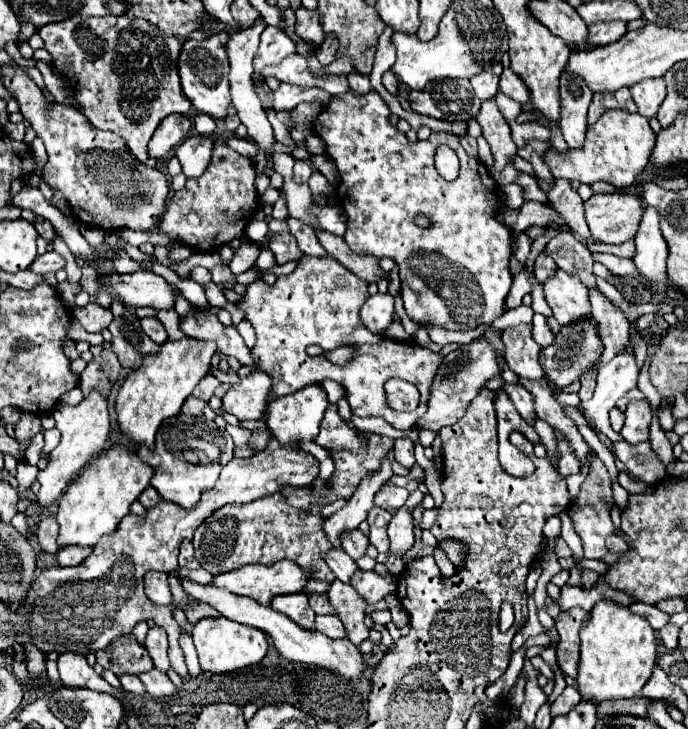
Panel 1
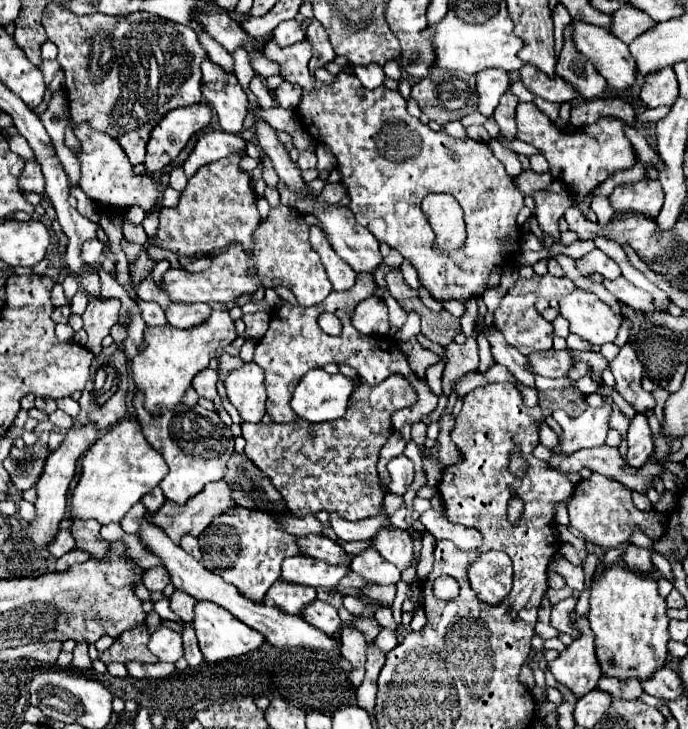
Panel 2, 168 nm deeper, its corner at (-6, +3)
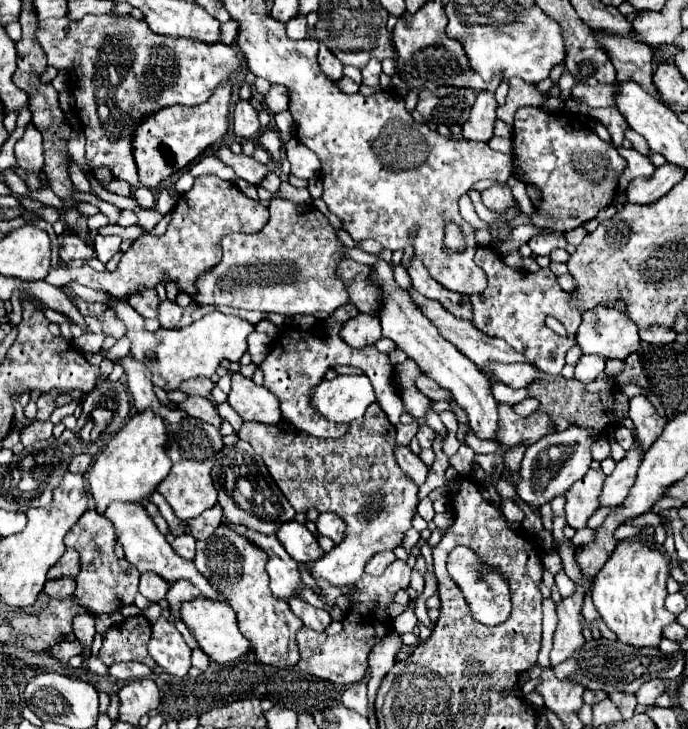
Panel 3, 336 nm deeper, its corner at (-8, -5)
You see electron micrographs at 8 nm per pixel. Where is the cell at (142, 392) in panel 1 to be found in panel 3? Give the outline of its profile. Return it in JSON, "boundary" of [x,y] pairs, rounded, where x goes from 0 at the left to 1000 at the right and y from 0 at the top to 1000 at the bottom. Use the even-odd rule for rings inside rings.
{"boundary":[[[166,414],[160,417],[160,422],[186,450],[183,461],[192,469],[192,488],[198,488],[198,494],[206,494],[215,502],[215,508],[221,510],[221,527],[241,535],[253,535],[262,529],[265,521],[282,516],[305,519],[326,494],[331,497],[349,494],[352,486],[360,480],[360,461],[372,450],[369,444],[349,433],[320,431],[317,425],[311,425],[294,433],[291,439],[279,442],[267,453],[233,450],[230,455],[215,455],[209,450],[209,436],[186,414]]]}

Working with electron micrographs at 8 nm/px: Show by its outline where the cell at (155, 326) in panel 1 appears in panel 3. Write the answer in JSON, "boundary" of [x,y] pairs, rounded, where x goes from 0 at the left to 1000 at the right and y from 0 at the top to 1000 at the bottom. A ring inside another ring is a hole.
{"boundary":[[[203,392],[201,401],[192,401],[192,403],[186,406],[186,417],[189,417],[198,428],[203,428],[203,433],[209,433],[209,436],[230,436],[227,428],[230,428],[233,412],[230,412],[230,403],[227,403],[224,395]]]}

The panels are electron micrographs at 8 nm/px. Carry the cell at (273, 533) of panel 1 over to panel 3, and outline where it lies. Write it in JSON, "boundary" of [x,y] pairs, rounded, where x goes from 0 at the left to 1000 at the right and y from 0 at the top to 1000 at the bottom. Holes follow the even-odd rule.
{"boundary":[[[317,722],[308,738],[288,741],[282,774],[288,785],[305,798],[305,804],[320,812],[346,845],[349,867],[363,878],[366,894],[381,911],[395,911],[404,916],[430,914],[436,905],[430,886],[430,867],[442,859],[433,845],[424,842],[416,823],[398,820],[390,812],[390,787],[384,787],[384,774],[390,763],[378,752],[366,752],[360,741],[349,741],[343,730],[331,722]]]}

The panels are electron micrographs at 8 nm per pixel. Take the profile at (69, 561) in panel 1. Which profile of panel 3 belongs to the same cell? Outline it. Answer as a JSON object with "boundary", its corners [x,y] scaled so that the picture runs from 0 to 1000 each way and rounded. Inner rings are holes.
{"boundary":[[[96,793],[96,796],[70,796],[64,801],[64,812],[73,820],[96,820],[105,815],[105,796],[108,793]]]}

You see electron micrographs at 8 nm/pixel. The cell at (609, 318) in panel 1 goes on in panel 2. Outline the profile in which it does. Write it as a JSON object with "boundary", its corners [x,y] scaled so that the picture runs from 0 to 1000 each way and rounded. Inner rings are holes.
{"boundary":[[[913,469],[910,475],[901,477],[898,488],[887,497],[887,508],[895,519],[895,535],[907,543],[910,551],[916,551],[922,557],[924,565],[936,565],[936,562],[953,557],[948,540],[939,538],[930,527],[936,505],[927,494],[927,486],[924,486],[924,477],[919,469]]]}

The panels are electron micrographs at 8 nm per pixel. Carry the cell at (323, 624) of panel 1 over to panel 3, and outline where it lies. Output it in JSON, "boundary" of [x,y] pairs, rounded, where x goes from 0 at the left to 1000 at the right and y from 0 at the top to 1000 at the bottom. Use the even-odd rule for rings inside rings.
{"boundary":[[[433,820],[419,823],[419,829],[422,829],[424,840],[442,853],[445,861],[453,861],[453,864],[459,864],[459,867],[471,867],[471,861],[483,853],[483,848],[480,848],[480,842],[477,842],[474,837],[456,834],[456,831],[433,823]]]}

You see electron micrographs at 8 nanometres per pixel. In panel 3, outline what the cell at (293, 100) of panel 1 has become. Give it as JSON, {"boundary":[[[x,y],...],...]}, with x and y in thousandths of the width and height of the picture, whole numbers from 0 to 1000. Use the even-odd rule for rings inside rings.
{"boundary":[[[395,115],[392,123],[384,129],[387,145],[395,151],[395,156],[419,151],[419,123],[407,115]]]}

